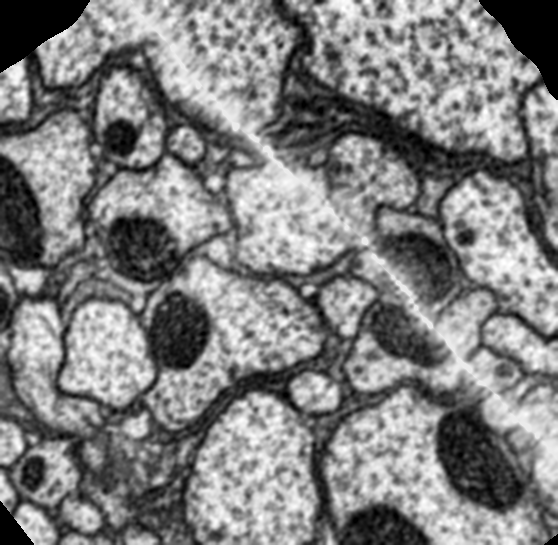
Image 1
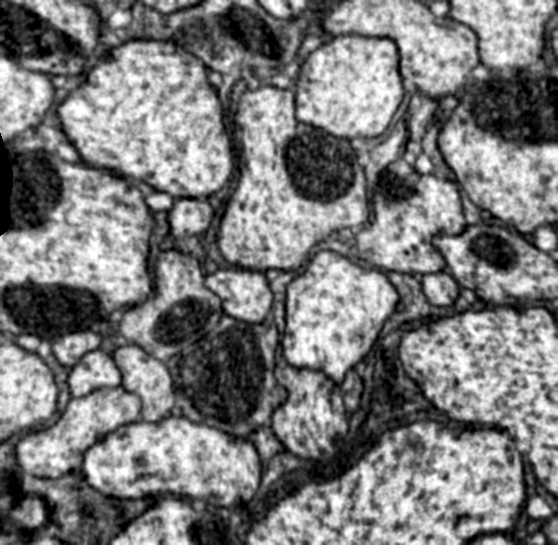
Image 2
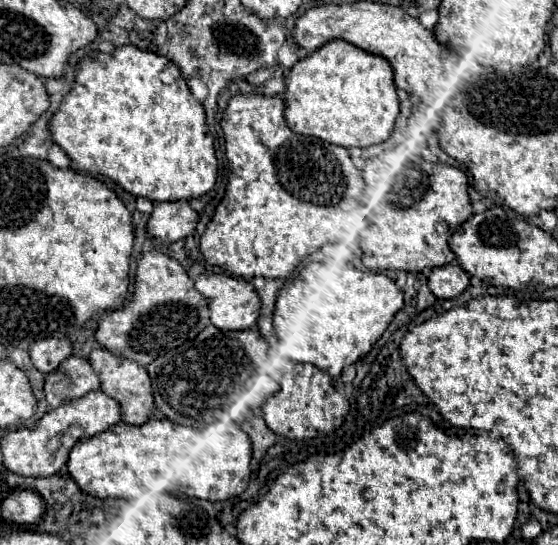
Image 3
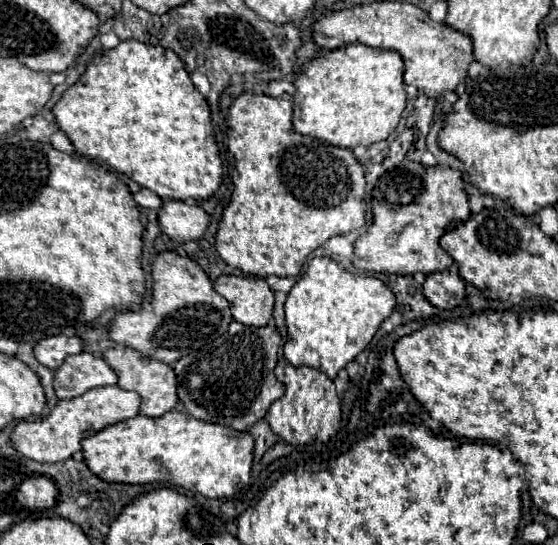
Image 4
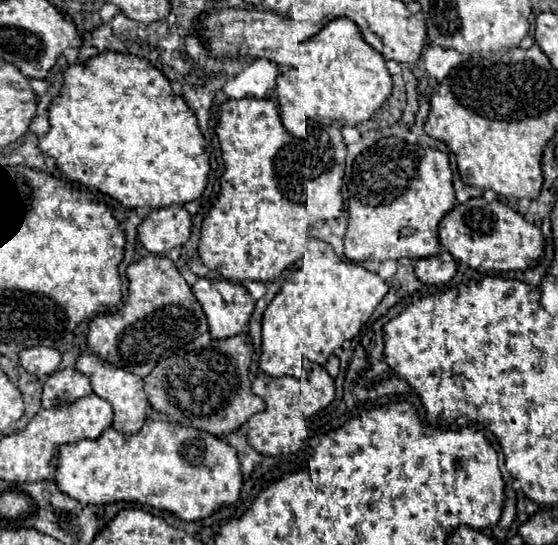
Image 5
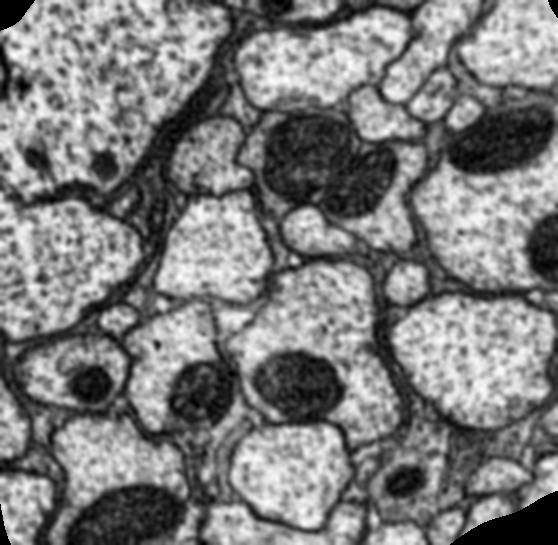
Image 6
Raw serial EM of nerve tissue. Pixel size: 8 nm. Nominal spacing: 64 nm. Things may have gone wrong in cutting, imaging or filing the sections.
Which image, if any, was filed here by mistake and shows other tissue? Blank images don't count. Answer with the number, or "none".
none

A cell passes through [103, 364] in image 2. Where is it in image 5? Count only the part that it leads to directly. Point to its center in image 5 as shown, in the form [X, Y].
[66, 387]

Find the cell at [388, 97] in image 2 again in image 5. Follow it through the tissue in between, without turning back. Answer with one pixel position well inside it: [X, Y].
[335, 79]

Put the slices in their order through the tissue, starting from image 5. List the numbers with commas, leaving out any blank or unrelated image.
5, 1, 6, 3, 4, 2

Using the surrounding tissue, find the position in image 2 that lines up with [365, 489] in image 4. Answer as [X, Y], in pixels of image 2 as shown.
[367, 500]

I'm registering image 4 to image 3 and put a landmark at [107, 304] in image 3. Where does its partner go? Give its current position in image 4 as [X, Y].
[115, 301]

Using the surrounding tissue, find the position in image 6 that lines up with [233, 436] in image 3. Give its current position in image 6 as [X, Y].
[259, 99]

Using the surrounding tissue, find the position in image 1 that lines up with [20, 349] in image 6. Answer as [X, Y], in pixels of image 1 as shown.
[138, 57]

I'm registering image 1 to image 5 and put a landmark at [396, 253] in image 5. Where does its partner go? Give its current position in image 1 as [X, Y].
[197, 187]

